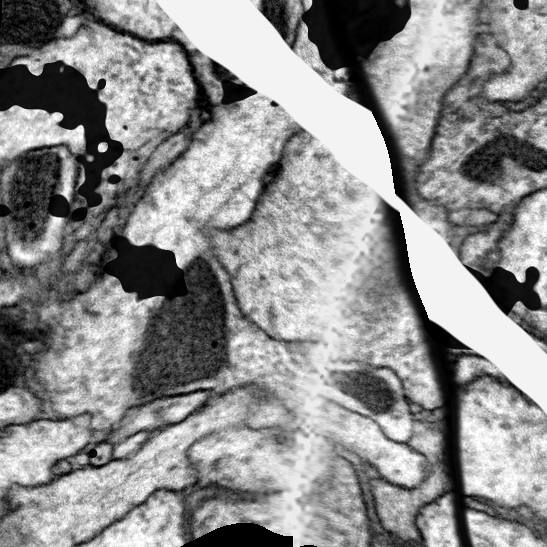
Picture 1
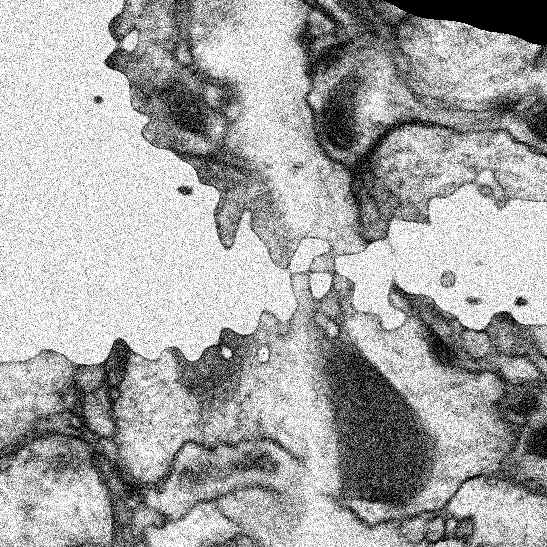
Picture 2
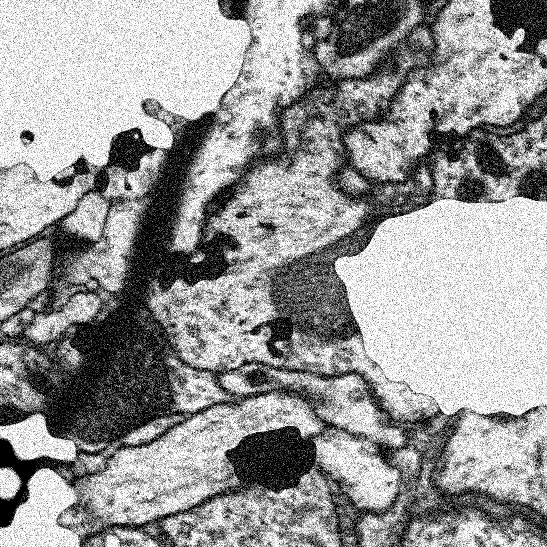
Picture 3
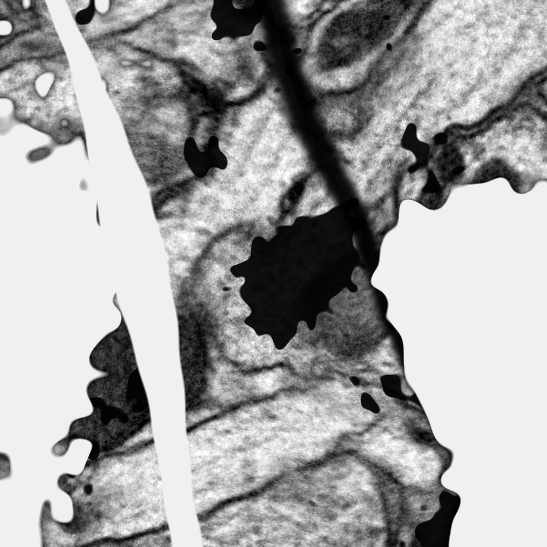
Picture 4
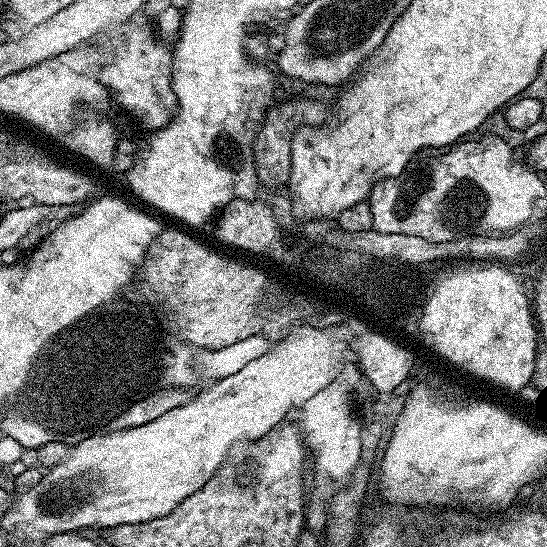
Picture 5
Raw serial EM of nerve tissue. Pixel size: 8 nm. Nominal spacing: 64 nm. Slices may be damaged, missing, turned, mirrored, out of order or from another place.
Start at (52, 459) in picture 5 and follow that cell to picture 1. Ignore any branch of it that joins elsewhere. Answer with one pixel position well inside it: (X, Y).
(123, 451)

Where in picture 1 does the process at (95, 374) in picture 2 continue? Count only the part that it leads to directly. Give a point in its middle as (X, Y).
(478, 251)

